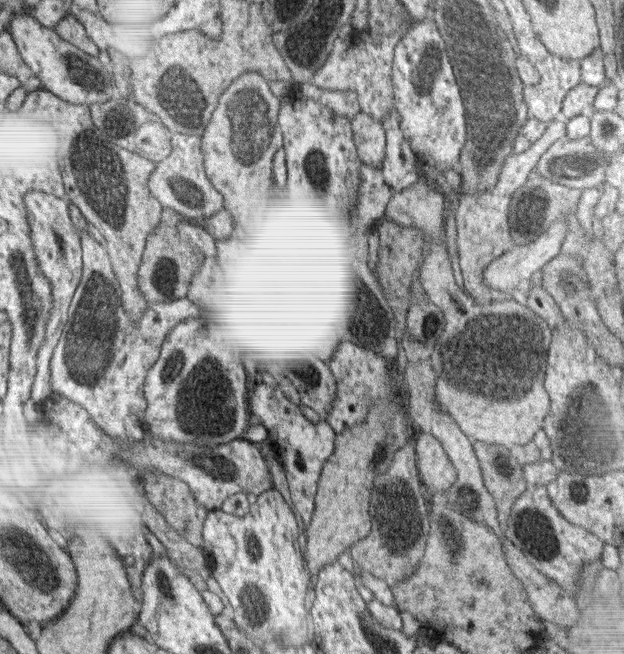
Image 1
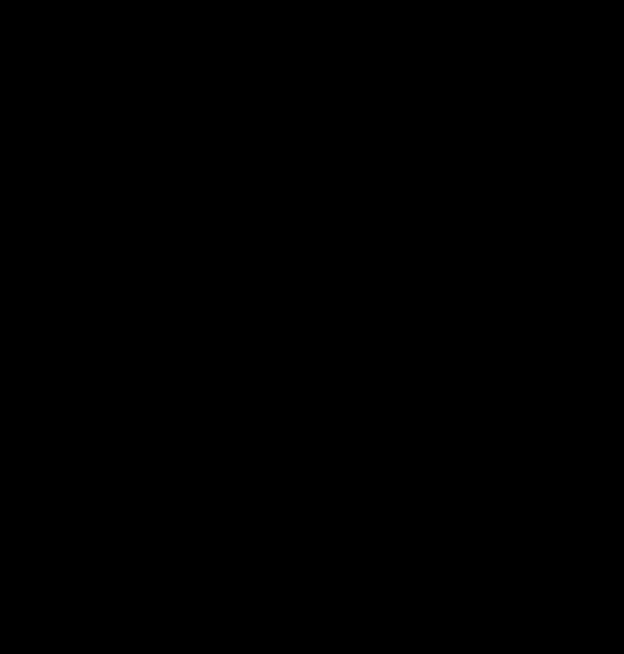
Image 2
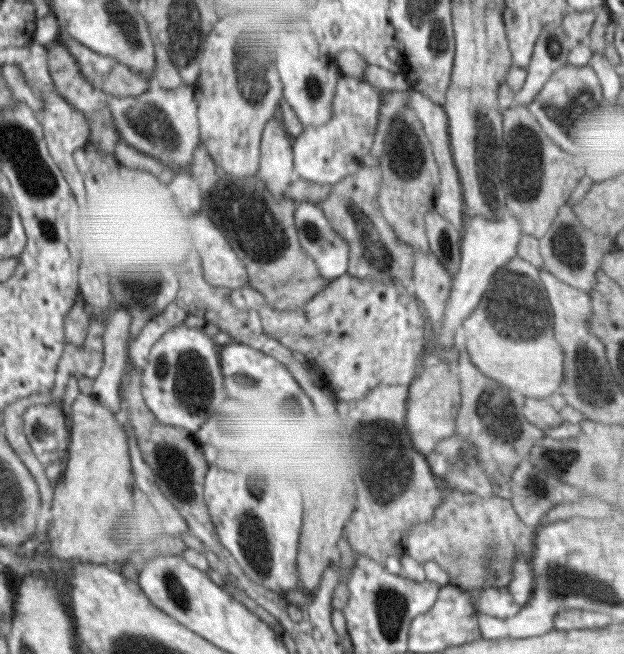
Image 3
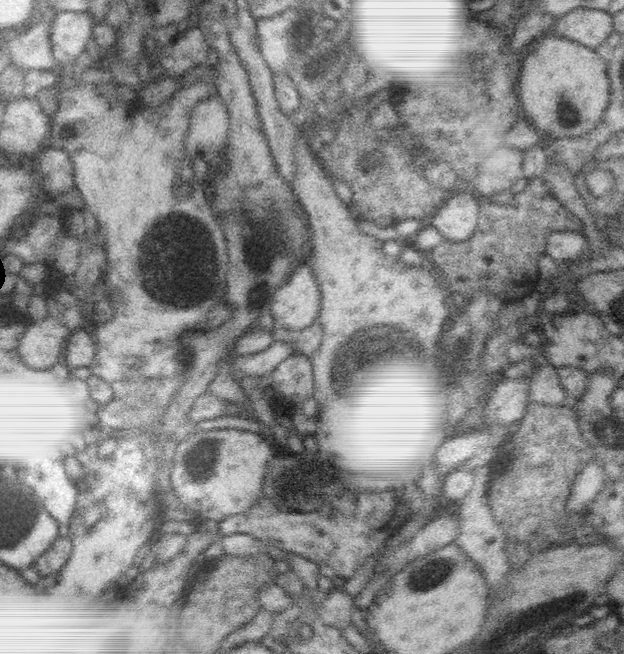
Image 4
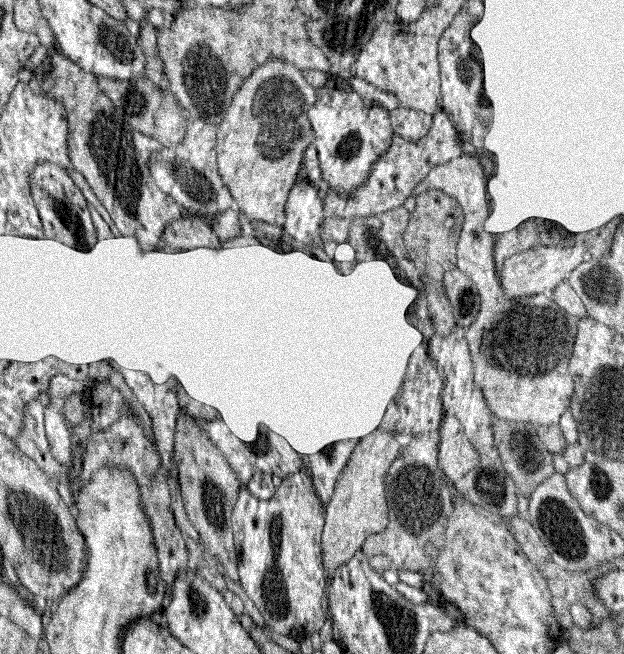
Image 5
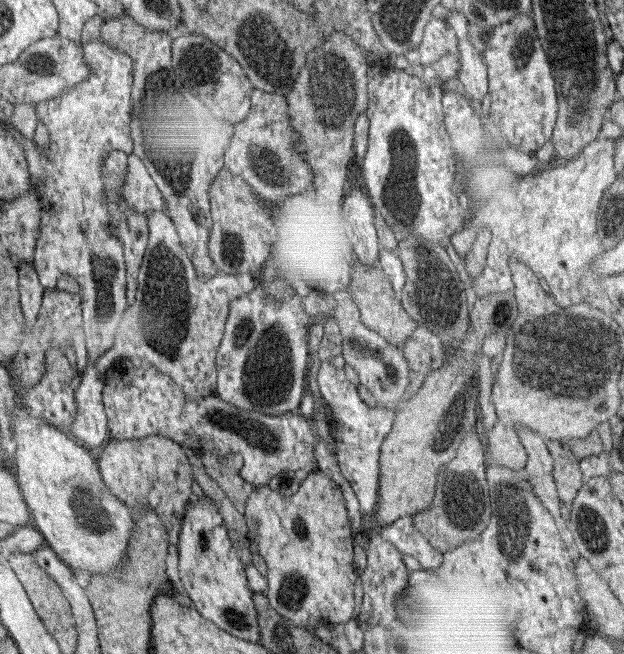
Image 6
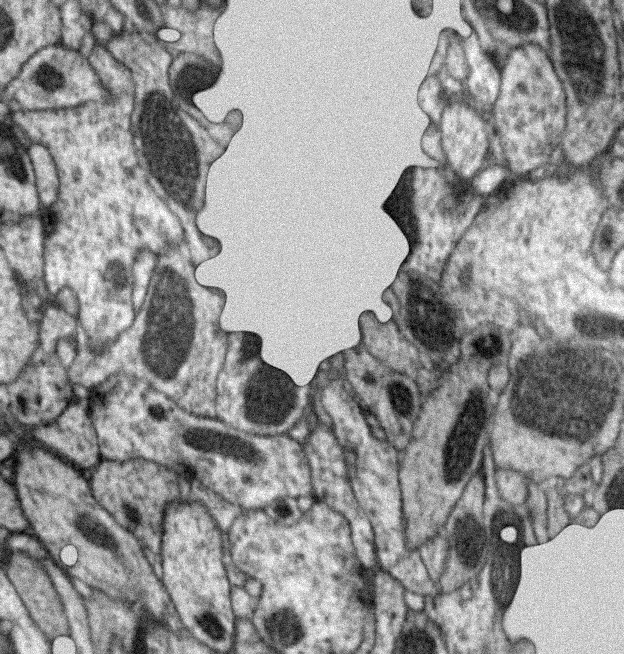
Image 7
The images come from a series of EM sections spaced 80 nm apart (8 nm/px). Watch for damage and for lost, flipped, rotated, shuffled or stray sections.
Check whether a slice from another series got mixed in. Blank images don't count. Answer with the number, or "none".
4

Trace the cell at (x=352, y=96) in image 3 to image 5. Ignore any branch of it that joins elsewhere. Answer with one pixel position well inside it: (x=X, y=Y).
(x=406, y=163)

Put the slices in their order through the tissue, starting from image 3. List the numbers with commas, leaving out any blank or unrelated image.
3, 5, 1, 6, 7

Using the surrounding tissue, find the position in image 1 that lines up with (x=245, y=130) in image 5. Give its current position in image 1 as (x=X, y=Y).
(x=219, y=139)

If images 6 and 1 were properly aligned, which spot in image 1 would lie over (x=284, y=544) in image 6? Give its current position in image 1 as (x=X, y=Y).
(x=240, y=568)

